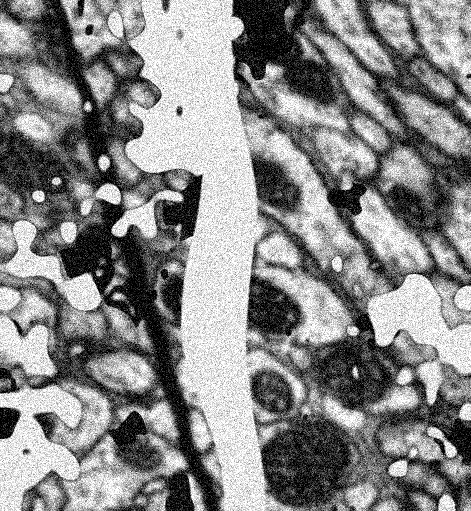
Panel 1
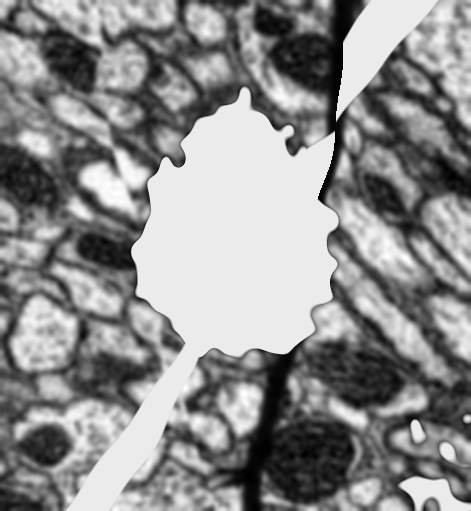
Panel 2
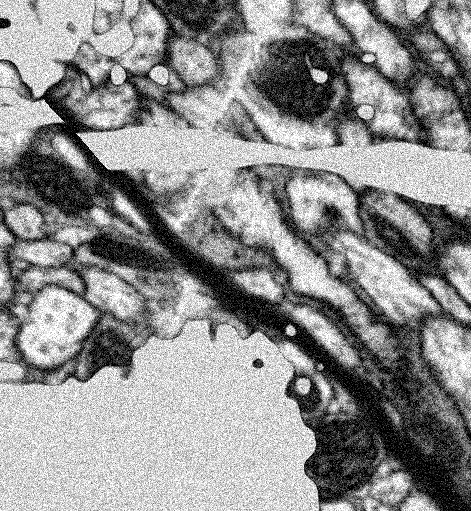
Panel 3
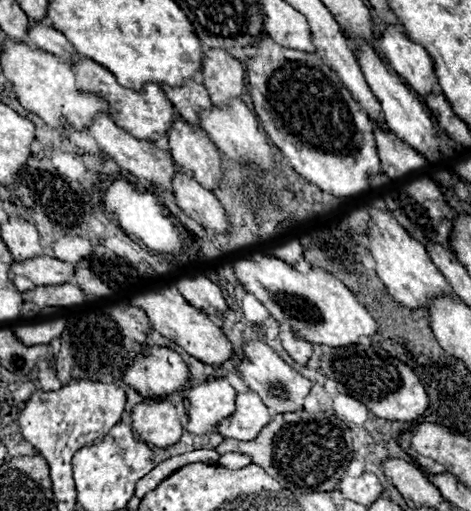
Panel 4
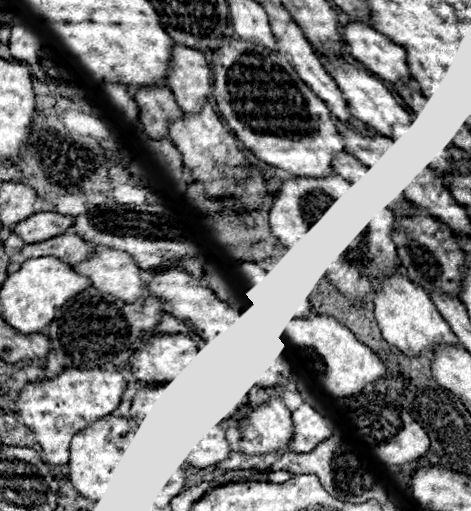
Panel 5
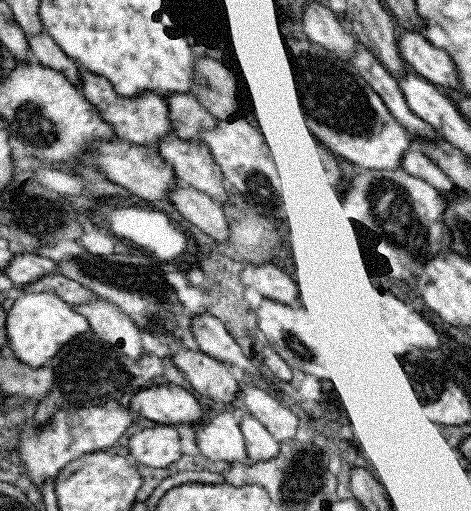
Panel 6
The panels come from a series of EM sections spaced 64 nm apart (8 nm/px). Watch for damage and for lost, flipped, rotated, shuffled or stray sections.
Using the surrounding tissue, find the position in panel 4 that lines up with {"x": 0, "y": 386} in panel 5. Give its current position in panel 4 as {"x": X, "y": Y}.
{"x": 10, "y": 399}

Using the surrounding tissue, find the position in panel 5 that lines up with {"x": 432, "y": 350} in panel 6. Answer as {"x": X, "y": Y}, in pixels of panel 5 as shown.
{"x": 392, "y": 389}

